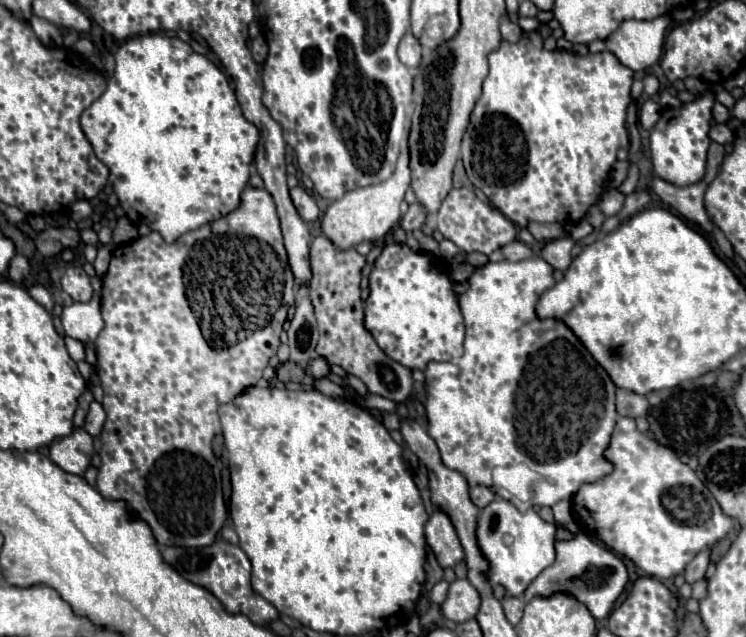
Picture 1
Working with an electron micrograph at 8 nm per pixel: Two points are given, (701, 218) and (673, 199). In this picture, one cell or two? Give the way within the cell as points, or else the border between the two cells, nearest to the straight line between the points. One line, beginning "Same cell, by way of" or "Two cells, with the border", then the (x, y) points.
Same cell, by way of (686, 205)

